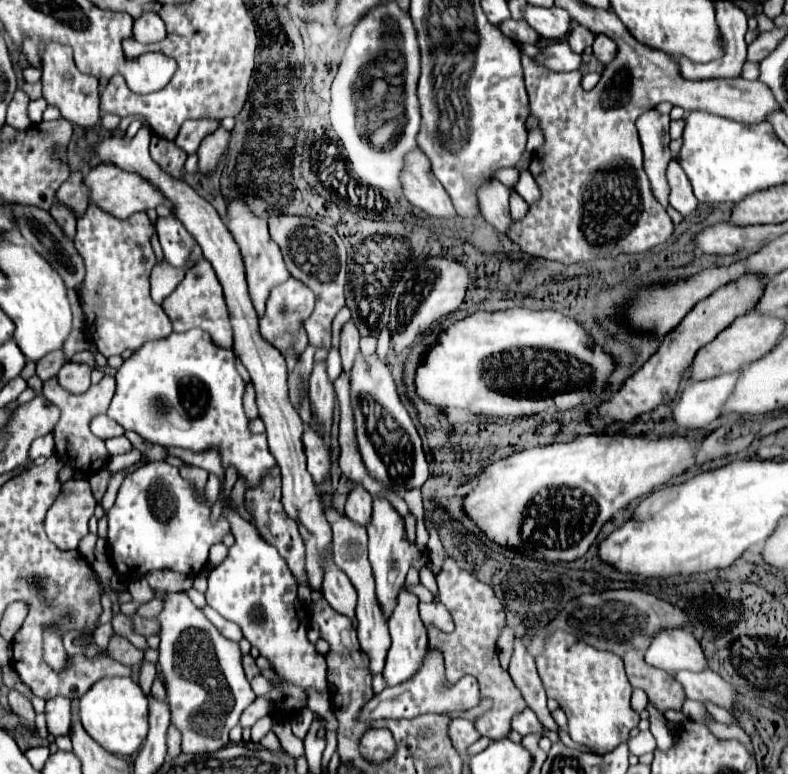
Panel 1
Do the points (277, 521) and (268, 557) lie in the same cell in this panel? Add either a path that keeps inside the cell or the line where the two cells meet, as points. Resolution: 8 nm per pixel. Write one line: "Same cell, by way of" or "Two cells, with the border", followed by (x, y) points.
Two cells, with the border (252, 523), (256, 527), (257, 533), (270, 546), (274, 546), (278, 550), (299, 585)

